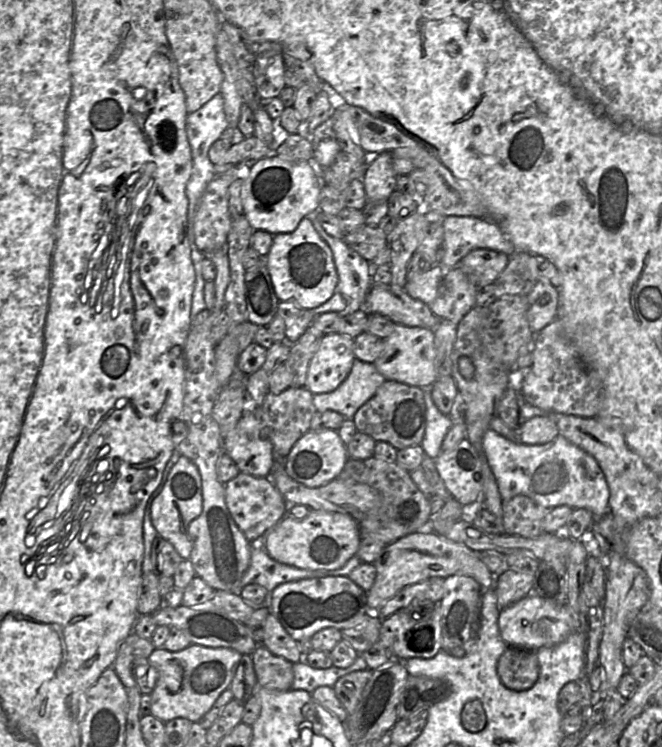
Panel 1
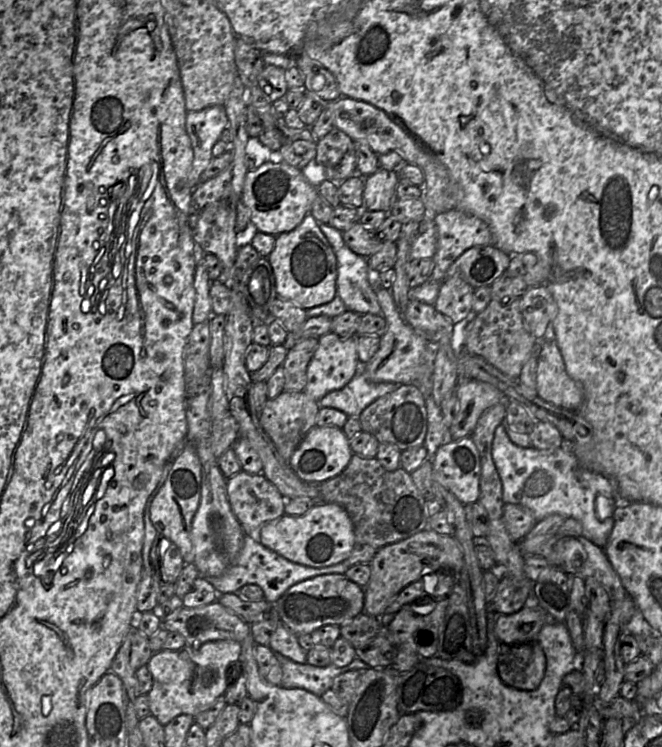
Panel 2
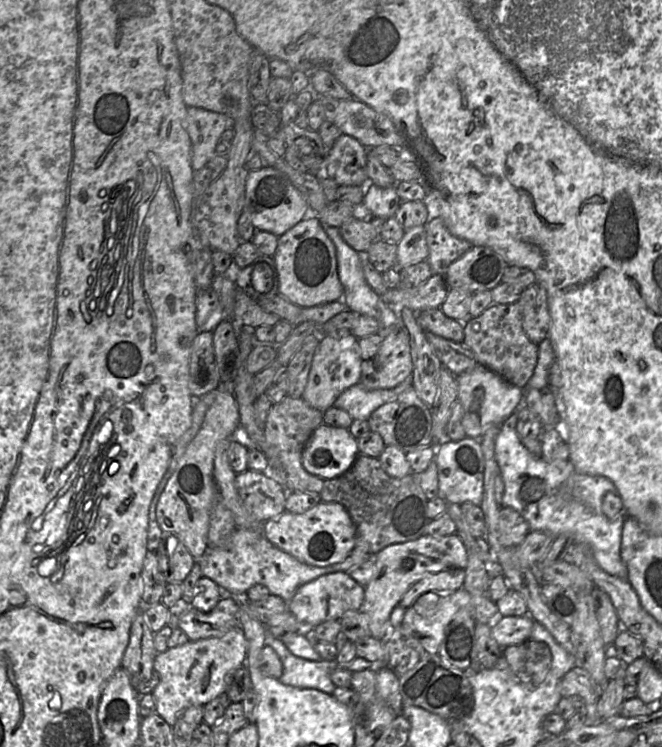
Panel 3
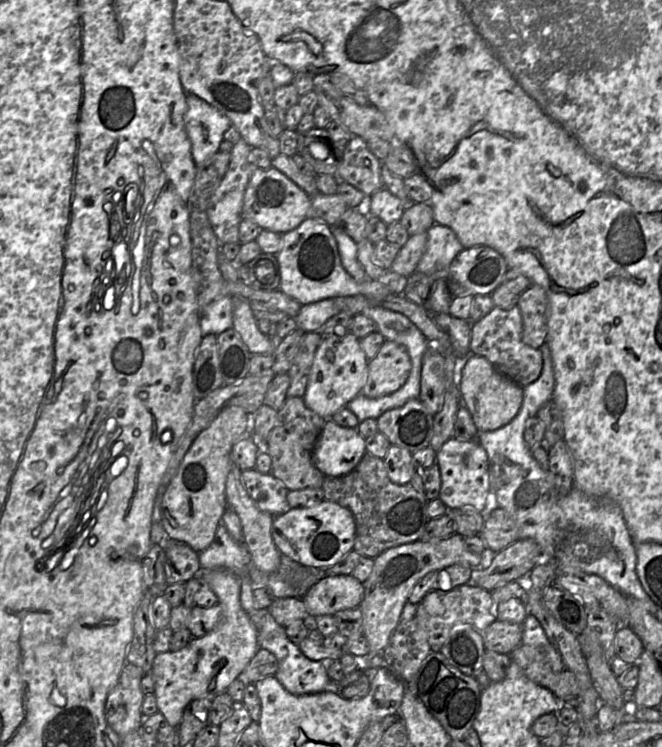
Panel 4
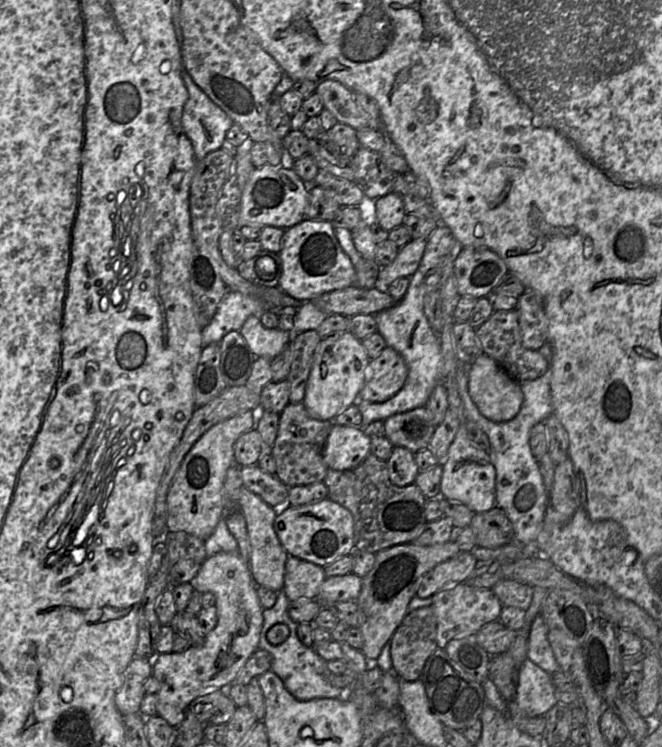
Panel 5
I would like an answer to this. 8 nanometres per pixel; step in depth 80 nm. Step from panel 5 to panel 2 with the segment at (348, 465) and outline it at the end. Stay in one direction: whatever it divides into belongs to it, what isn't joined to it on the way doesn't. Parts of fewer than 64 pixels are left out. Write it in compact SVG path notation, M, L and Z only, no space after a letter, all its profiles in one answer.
M315 426L295 449L289 460L289 465L302 481L319 485L340 474L350 462L352 455L350 440L341 428L337 426Z

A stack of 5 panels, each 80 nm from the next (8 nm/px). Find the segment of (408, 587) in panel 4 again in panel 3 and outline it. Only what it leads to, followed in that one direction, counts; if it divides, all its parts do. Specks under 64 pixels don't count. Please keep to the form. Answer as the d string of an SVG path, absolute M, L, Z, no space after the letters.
M456 533L446 536L423 534L417 539L386 546L373 556L374 574L364 586L362 611L368 616L370 636L385 642L392 625L389 618L402 596L421 578L449 568L465 569L466 548Z

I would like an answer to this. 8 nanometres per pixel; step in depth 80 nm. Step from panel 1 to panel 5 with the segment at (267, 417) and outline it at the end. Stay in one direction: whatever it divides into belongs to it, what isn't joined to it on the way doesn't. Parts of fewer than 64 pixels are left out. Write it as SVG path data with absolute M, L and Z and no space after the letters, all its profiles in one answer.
M290 402L279 414L277 437L269 451L276 462L275 476L284 485L290 488L324 480L328 467L323 459L323 450L333 425L331 420L313 418L303 402Z

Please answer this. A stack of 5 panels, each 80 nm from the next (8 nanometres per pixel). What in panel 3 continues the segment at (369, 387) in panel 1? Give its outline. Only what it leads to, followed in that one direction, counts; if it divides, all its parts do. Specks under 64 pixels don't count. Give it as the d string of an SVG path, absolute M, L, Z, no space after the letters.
M412 375L390 389L369 390L357 383L341 393L335 400L334 406L346 410L353 419L368 419L373 411L395 400L410 387L413 387Z

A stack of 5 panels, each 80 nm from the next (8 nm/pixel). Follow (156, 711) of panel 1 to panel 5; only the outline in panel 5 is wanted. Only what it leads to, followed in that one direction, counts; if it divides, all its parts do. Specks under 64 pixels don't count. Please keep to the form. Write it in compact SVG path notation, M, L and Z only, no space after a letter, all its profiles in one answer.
M219 552L207 557L192 581L194 590L211 592L216 597L218 622L201 646L190 646L183 652L157 654L152 661L152 675L159 682L158 715L173 728L186 718L186 710L196 698L224 690L234 683L247 660L259 648L263 626L263 608L257 595L249 563L237 552Z

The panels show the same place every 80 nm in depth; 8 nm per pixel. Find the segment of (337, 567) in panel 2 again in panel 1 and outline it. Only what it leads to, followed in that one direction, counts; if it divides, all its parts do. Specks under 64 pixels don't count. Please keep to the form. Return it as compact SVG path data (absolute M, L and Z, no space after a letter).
M261 540L258 544L251 544L250 564L239 583L239 590L248 584L258 584L270 594L278 585L286 582L325 576L348 576L361 563L355 555L336 570L300 569L272 559L262 547Z

